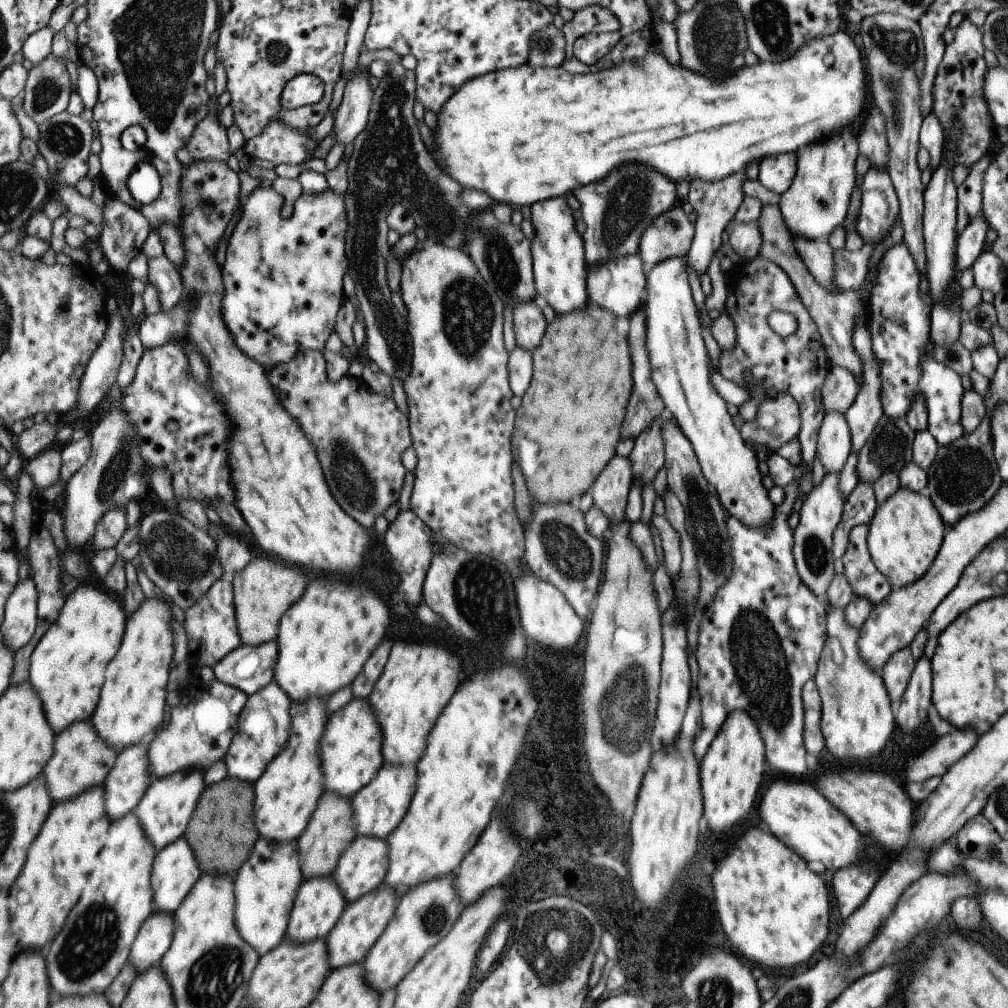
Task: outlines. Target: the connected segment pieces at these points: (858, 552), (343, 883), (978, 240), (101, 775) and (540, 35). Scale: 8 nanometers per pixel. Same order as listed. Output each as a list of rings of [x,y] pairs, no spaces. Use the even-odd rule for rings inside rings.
[[[858,524],[850,530],[845,552],[839,559],[854,597],[869,599],[876,605],[887,596],[891,584],[871,562],[866,545],[867,529],[868,525]]]
[[[358,835],[350,848],[343,853],[333,876],[346,895],[347,903],[350,903],[373,893],[382,885],[389,874],[390,864],[390,846],[386,839]]]
[[[981,216],[972,217],[956,238],[954,262],[959,272],[971,268],[972,262],[983,252],[988,224]]]
[[[91,720],[75,722],[71,730],[63,730],[63,734],[59,734],[56,738],[55,752],[43,772],[44,776],[47,776],[47,784],[55,802],[69,800],[93,786],[105,784],[110,770],[118,761],[119,752],[115,747],[107,744],[103,738],[99,738]]]
[[[555,24],[536,30],[531,39],[529,65],[534,67],[561,67],[566,61],[568,42],[563,29]]]

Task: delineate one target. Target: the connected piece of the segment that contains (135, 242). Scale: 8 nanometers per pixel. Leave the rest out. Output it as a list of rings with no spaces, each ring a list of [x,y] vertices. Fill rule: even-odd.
[[[111,198],[103,208],[105,222],[98,245],[112,269],[127,271],[131,261],[143,253],[147,237],[153,231],[151,221],[141,212],[141,209],[129,205],[123,199]]]

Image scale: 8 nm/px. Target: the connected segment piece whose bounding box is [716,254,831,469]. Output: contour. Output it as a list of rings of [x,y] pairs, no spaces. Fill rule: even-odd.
[[[759,254],[752,259],[743,258],[743,260],[745,260],[745,265],[743,265],[745,268],[738,266],[735,262],[734,268],[728,272],[730,278],[728,278],[726,284],[726,299],[720,310],[726,312],[732,320],[734,345],[729,350],[720,351],[716,370],[725,380],[734,382],[737,386],[749,392],[751,398],[745,400],[737,407],[738,414],[743,421],[750,421],[755,418],[755,410],[759,406],[759,402],[765,397],[773,396],[777,393],[787,393],[795,399],[800,412],[800,429],[796,436],[800,446],[800,457],[802,462],[805,462],[811,469],[811,463],[816,454],[818,428],[825,413],[820,390],[831,364],[824,353],[817,327],[809,316],[807,309],[799,300],[787,273],[781,270],[774,262],[763,258]],[[771,311],[791,313],[797,322],[795,332],[789,336],[777,336],[766,323],[767,315]]]

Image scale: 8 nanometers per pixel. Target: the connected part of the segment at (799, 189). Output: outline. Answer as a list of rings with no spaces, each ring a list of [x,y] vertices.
[[[849,127],[841,129],[833,138],[803,146],[803,150],[795,152],[796,173],[787,190],[780,194],[777,204],[785,228],[791,232],[791,236],[815,241],[826,238],[835,226],[842,224],[855,184],[854,164],[859,152],[854,132]]]

